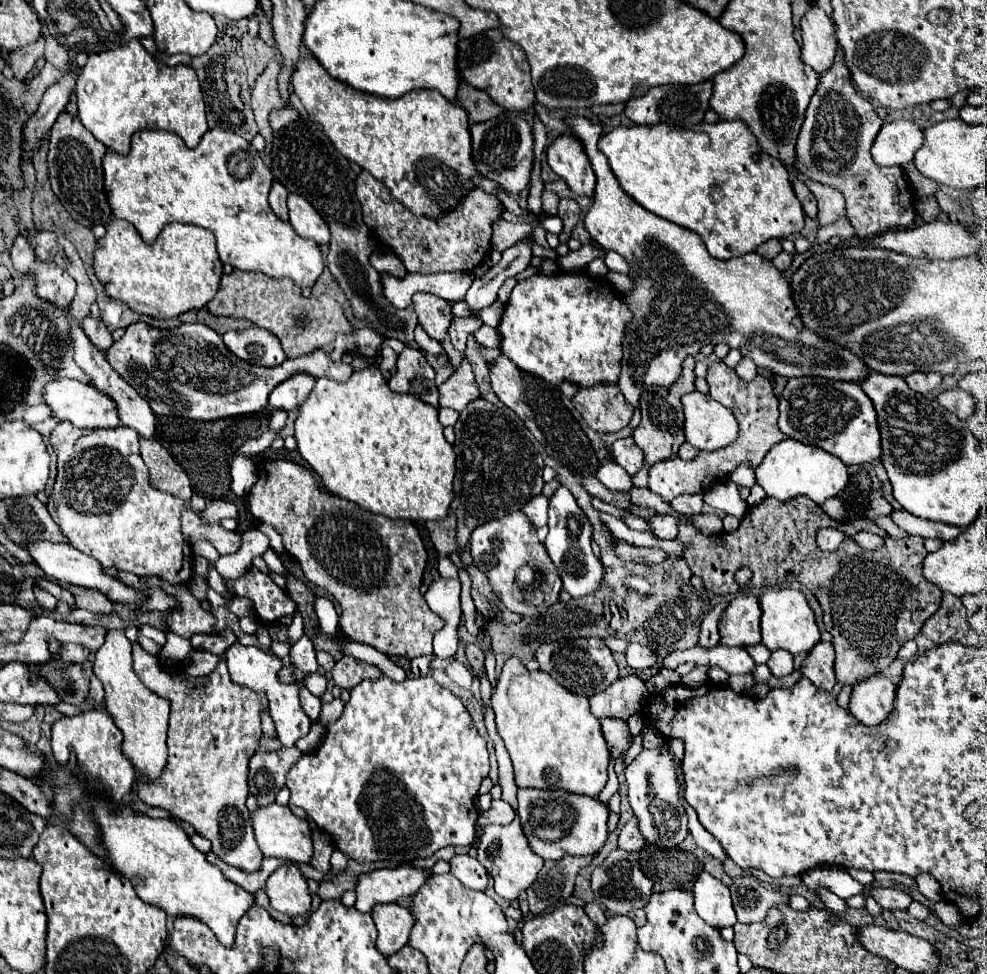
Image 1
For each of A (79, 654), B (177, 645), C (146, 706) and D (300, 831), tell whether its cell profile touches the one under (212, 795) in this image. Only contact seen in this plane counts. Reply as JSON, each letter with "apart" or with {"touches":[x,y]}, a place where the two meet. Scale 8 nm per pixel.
{"A":"apart","B":{"touches":[169,665]},"C":{"touches":[168,714]},"D":{"touches":[255,837]}}

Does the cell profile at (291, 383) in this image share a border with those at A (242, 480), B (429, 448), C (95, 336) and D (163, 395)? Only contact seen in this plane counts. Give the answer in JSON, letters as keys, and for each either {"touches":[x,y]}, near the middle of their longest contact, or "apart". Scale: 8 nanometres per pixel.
{"A":"apart","B":{"touches":[308,394]},"C":"apart","D":{"touches":[287,378]}}

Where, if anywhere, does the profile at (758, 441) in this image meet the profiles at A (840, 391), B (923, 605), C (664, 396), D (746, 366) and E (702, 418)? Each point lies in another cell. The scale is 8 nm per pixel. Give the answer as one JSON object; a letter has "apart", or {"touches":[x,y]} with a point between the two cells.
{"A":{"touches":[778,420]},"B":{"touches":[658,495]},"C":{"touches":[665,459]},"D":{"touches":[742,378]},"E":{"touches":[736,421]}}

